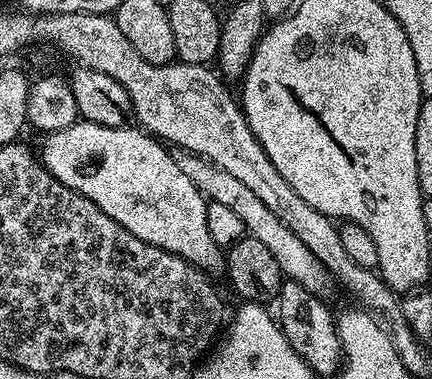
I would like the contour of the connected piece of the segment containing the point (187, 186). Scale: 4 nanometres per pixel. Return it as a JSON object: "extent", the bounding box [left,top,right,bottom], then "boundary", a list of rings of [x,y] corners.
{"extent":[39,121,223,272],"boundary":[[[78,121],[73,123],[67,129],[59,129],[58,131],[50,131],[44,136],[45,144],[39,150],[39,158],[41,163],[50,171],[51,174],[63,185],[67,185],[67,189],[71,189],[75,193],[79,193],[83,197],[87,197],[95,205],[99,205],[99,209],[103,209],[103,213],[107,213],[107,217],[111,217],[119,225],[123,225],[123,229],[127,229],[131,233],[135,233],[135,237],[139,237],[139,241],[155,245],[164,251],[170,251],[172,255],[181,255],[191,265],[195,265],[204,272],[210,270],[209,267],[220,268],[223,263],[223,249],[219,245],[215,245],[215,241],[211,241],[211,232],[207,229],[207,209],[209,203],[204,195],[199,193],[199,189],[195,189],[195,185],[184,175],[183,169],[179,169],[174,152],[170,150],[164,142],[158,141],[148,131],[137,125],[128,127],[108,127],[107,125],[95,125],[94,123],[86,123]]]}

